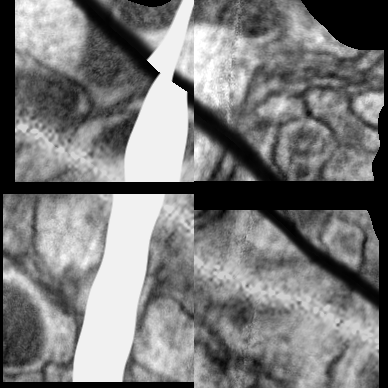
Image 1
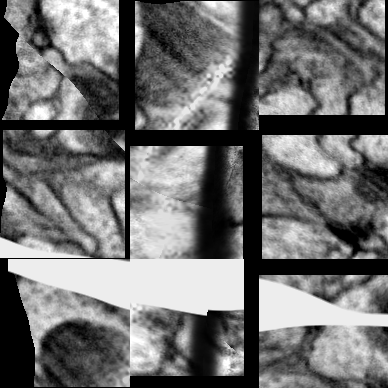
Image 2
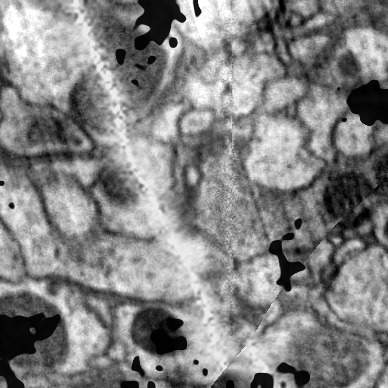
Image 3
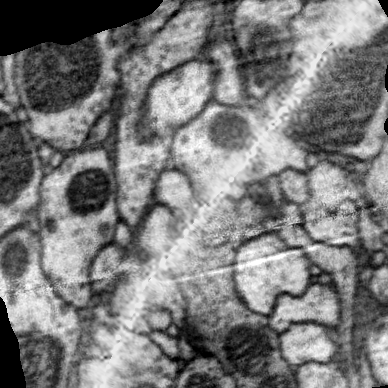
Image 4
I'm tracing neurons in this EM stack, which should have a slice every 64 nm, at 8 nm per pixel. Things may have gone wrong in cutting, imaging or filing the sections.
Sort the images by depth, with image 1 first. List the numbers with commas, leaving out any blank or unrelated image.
1, 2, 4, 3

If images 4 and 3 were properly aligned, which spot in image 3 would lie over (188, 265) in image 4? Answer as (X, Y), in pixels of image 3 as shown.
(255, 237)

